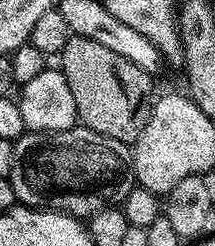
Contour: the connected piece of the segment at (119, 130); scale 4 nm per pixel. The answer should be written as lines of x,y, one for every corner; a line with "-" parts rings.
75,35
69,37
66,47
59,53
58,65
66,75
66,83
70,83
79,124
98,135
106,135
106,139
118,139
129,147
135,145
138,135
142,135
142,127
146,127
146,119
152,110
154,92
152,93
153,78
150,74
134,67
130,59
122,59
122,55
102,47
102,43
94,43
94,39

